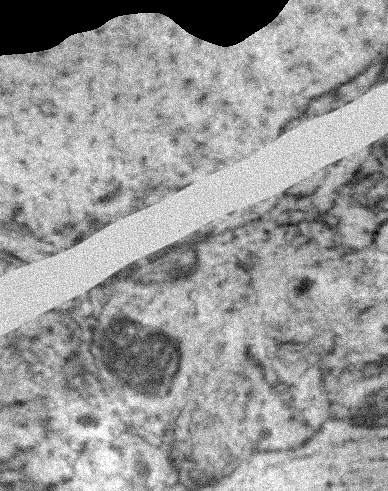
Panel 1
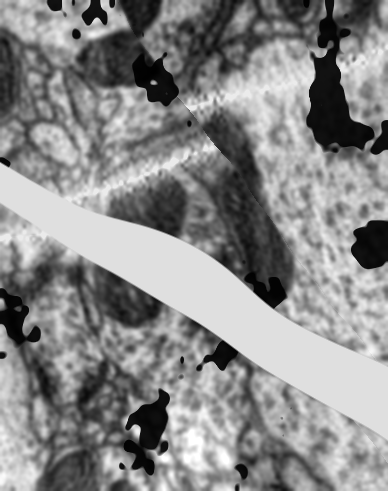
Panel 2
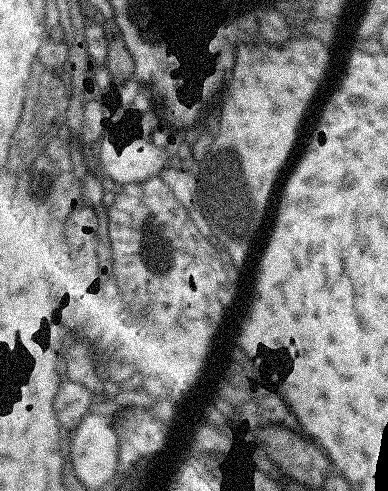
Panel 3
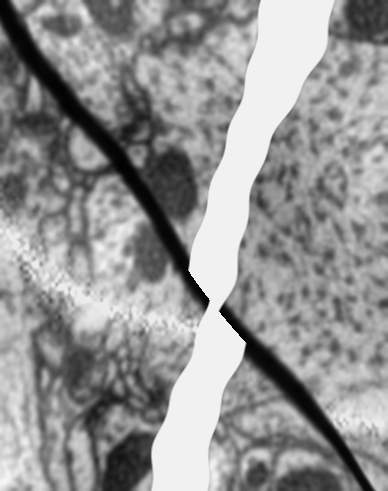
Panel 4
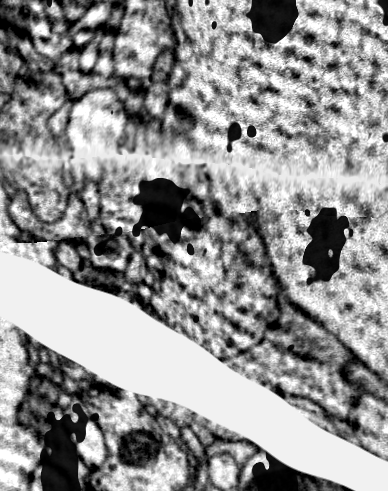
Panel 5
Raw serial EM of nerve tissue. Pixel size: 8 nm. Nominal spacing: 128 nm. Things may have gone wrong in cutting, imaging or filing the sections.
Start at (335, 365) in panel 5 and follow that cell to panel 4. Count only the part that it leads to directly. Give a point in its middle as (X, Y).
(288, 415)

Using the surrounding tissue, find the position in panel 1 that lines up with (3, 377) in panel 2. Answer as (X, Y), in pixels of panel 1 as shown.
(266, 478)

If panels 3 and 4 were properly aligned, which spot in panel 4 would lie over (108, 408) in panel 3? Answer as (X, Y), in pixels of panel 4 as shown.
(87, 410)

